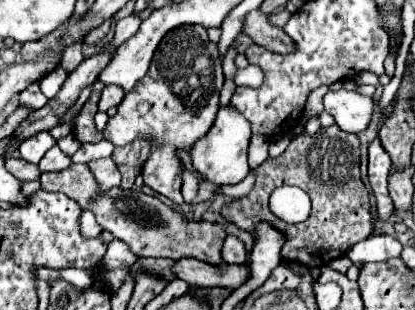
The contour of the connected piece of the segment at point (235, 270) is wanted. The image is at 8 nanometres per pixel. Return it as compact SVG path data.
M193 258L179 260L173 270L177 278L185 280L191 286L219 286L219 288L229 288L229 290L241 288L251 276L249 264L215 266L215 264L193 260Z

